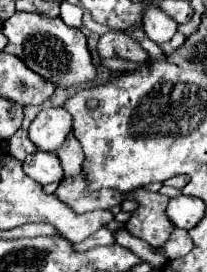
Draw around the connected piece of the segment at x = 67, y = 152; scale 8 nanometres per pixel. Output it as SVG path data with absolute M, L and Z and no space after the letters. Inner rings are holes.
M69 135L65 139L65 147L61 147L61 151L57 151L61 163L63 163L63 171L65 171L65 177L73 177L77 171L81 171L81 165L83 165L83 149L77 145L77 147L69 147L69 145L75 145L75 137Z

